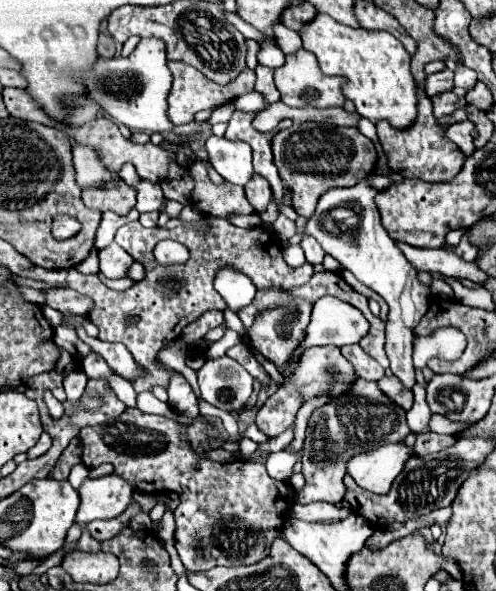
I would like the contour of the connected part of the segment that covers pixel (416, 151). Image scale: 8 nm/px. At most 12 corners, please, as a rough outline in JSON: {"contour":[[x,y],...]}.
{"contour":[[417,86],[417,120],[397,130],[377,122],[389,168],[447,182],[465,156],[445,138]]}

